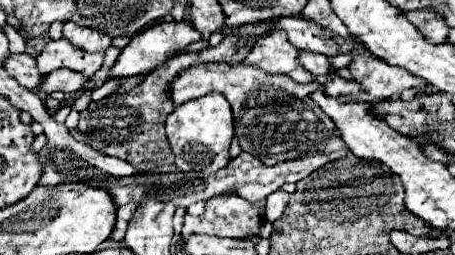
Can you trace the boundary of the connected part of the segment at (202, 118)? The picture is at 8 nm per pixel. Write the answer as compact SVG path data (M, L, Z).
M212 92L194 100L180 104L166 118L166 136L170 148L176 156L176 166L182 172L200 170L200 172L216 172L228 164L228 148L234 138L234 122L232 110L224 94Z

